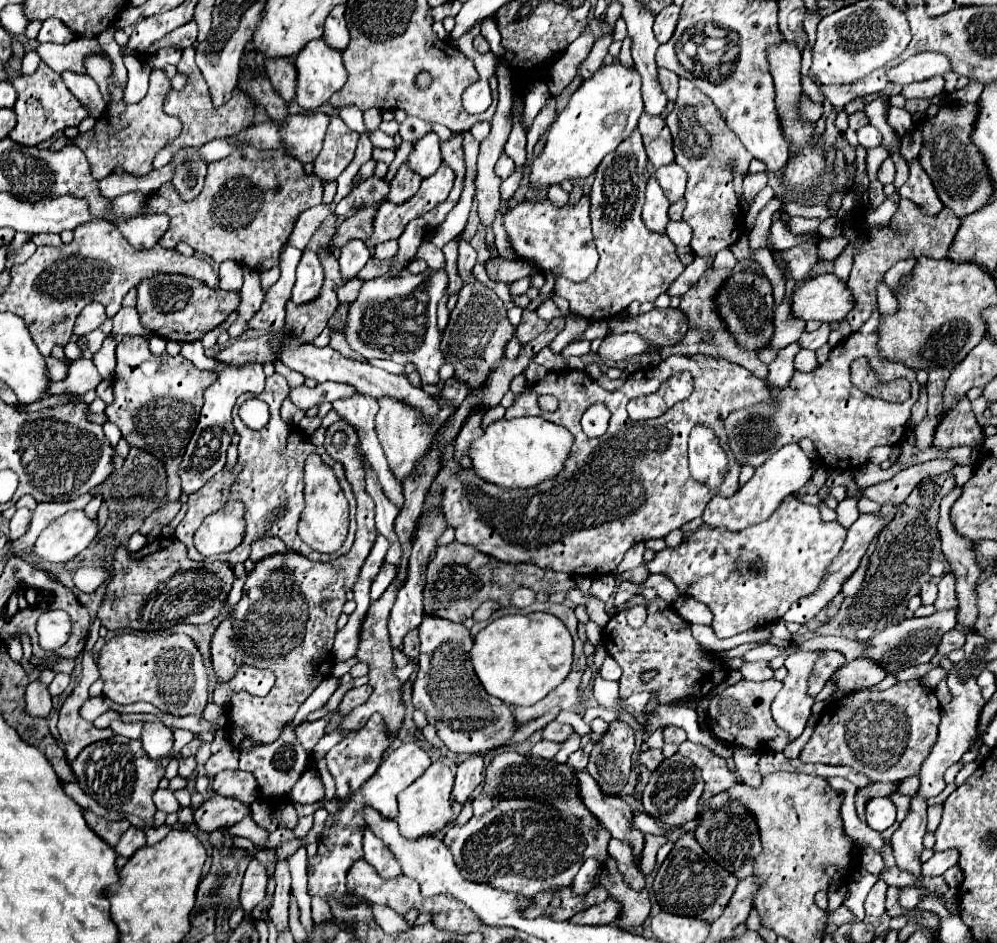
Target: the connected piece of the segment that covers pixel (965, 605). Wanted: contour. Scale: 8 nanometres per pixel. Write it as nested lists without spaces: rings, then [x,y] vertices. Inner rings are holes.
[[[955,486],[950,493],[946,494],[940,502],[940,520],[938,520],[938,532],[940,532],[940,542],[942,542],[942,552],[946,562],[950,564],[950,570],[956,576],[956,596],[960,602],[960,610],[958,610],[958,622],[966,624],[966,626],[974,626],[976,618],[978,618],[978,608],[976,608],[976,594],[974,588],[980,580],[980,572],[978,570],[978,562],[974,562],[974,548],[972,542],[968,538],[964,538],[962,534],[958,534],[950,522],[950,508],[952,504],[958,500],[958,496],[962,494],[962,486]]]

